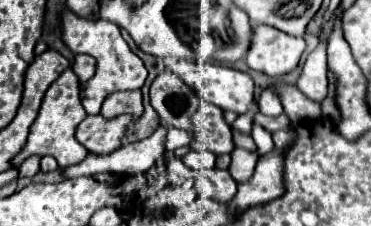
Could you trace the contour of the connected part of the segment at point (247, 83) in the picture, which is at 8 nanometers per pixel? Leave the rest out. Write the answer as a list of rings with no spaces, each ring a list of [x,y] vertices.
[[[168,59],[166,61],[168,69],[174,71],[190,89],[196,91],[196,95],[206,101],[212,103],[224,111],[236,111],[236,113],[246,113],[248,105],[254,99],[254,81],[248,73],[230,69],[230,67],[222,67],[222,65],[200,65],[196,61],[174,61]]]

